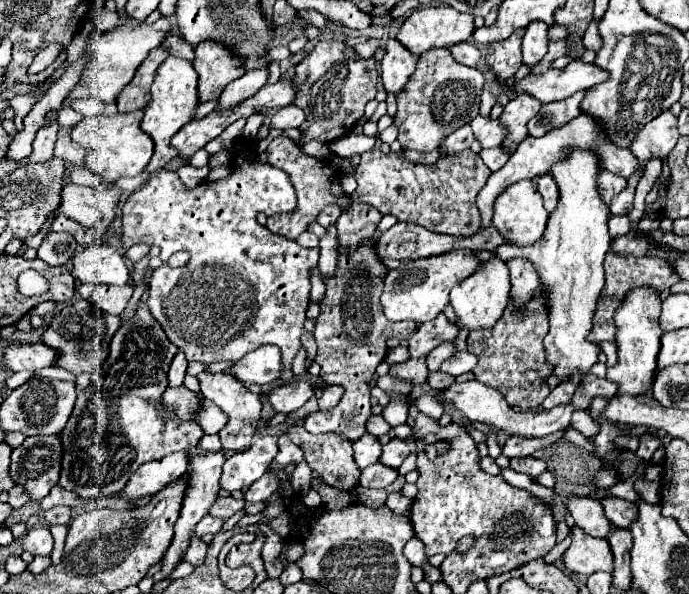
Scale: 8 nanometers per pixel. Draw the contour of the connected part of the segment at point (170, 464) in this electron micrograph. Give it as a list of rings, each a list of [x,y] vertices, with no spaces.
[[[186,451],[166,455],[158,461],[144,463],[128,481],[124,493],[120,493],[120,499],[138,499],[144,495],[154,495],[166,485],[178,481],[188,471],[188,459]]]

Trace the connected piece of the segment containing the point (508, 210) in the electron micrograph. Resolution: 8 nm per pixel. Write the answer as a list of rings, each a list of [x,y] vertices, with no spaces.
[[[518,181],[518,183],[510,185],[494,201],[492,225],[496,225],[500,229],[500,233],[504,233],[504,237],[508,239],[510,245],[518,245],[518,247],[534,245],[542,237],[542,233],[546,229],[546,221],[548,221],[548,211],[544,209],[538,187],[532,181]]]

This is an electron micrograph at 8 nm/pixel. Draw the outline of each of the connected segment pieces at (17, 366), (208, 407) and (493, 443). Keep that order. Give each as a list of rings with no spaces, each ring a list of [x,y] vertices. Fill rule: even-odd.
[[[10,341],[4,349],[2,361],[10,371],[36,371],[56,363],[58,353],[42,343],[14,343]]]
[[[200,399],[200,407],[194,411],[194,423],[202,427],[202,431],[206,435],[214,435],[220,433],[220,429],[226,425],[226,417],[224,413],[208,399]]]
[[[488,429],[488,433],[486,433],[486,445],[488,445],[488,451],[490,451],[490,457],[492,459],[496,459],[500,453],[502,453],[502,445],[498,443],[498,439],[496,439],[496,435],[494,435],[494,431],[492,429]]]

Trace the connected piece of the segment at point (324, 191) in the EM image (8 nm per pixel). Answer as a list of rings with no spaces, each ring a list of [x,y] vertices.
[[[284,135],[276,137],[276,139],[268,145],[268,149],[266,149],[266,157],[268,157],[268,165],[282,169],[282,171],[290,177],[290,181],[292,181],[292,185],[294,185],[294,189],[296,189],[296,197],[298,197],[298,207],[296,207],[296,211],[292,211],[290,215],[288,215],[288,213],[280,213],[280,215],[268,217],[266,227],[268,227],[274,235],[282,235],[282,237],[286,237],[286,239],[298,239],[298,235],[306,231],[308,223],[314,221],[316,215],[318,215],[326,205],[336,203],[336,205],[340,205],[342,209],[348,205],[350,197],[346,197],[346,195],[342,193],[342,187],[340,187],[340,177],[342,177],[342,175],[340,175],[340,171],[338,171],[332,163],[328,163],[328,161],[318,161],[318,159],[314,159],[314,157],[308,157],[308,155],[302,153],[302,149],[300,149],[294,141],[290,141],[288,137],[284,137]]]

